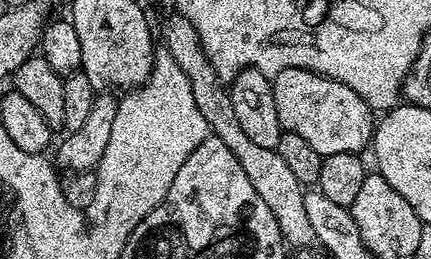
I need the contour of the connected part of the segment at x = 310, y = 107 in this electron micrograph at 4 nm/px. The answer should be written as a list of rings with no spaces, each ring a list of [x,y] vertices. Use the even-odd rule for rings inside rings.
[[[294,67],[283,69],[283,73],[272,76],[272,80],[275,113],[279,113],[281,130],[299,133],[315,153],[323,157],[331,153],[361,153],[364,147],[366,150],[372,144],[375,112],[355,89],[343,85],[338,79]]]

